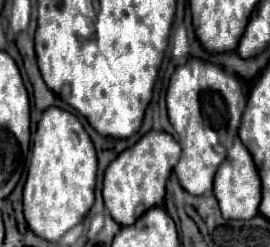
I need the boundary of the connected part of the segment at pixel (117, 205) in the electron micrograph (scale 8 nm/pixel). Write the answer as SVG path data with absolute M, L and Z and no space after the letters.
M150 130L132 148L118 154L104 172L104 204L120 226L134 224L146 210L164 200L166 180L180 158L180 144L168 134Z

